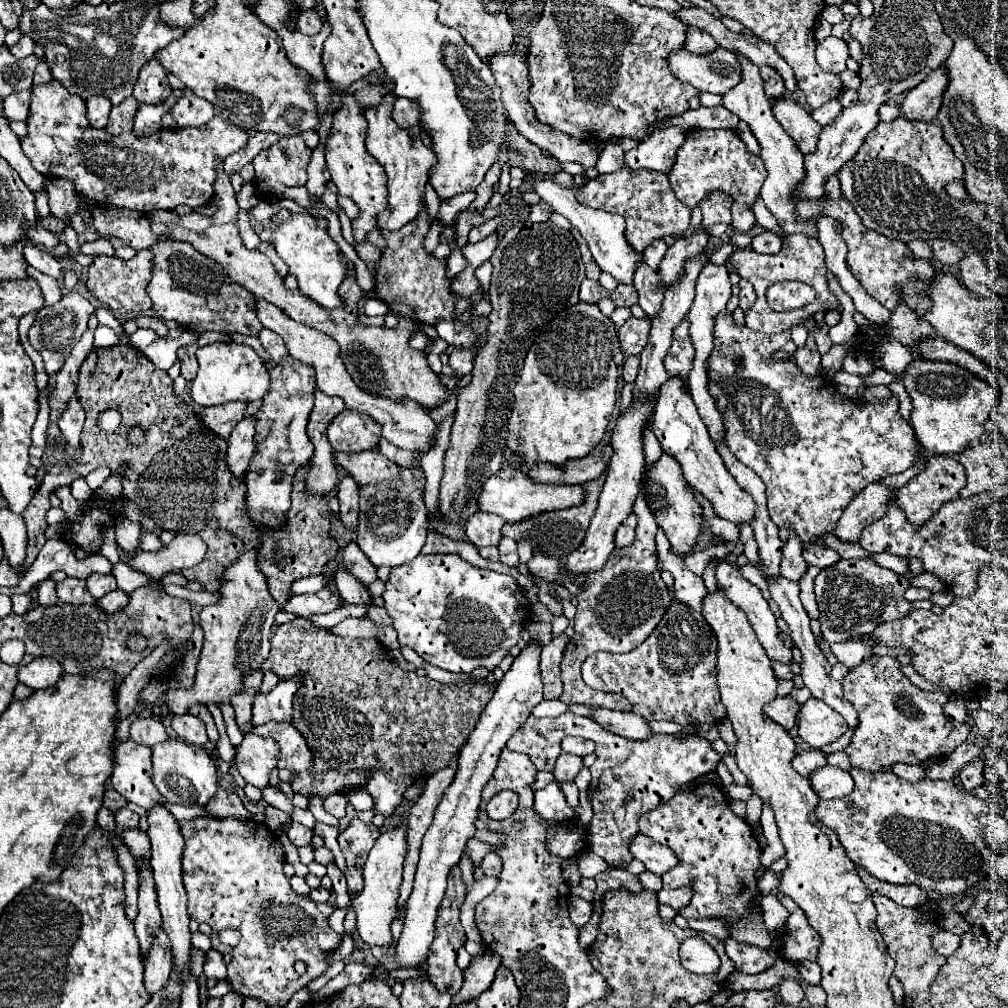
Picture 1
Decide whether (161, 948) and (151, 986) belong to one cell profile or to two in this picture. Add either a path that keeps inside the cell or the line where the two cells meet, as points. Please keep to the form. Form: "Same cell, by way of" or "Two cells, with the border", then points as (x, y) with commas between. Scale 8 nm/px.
Same cell, by way of (158, 969)

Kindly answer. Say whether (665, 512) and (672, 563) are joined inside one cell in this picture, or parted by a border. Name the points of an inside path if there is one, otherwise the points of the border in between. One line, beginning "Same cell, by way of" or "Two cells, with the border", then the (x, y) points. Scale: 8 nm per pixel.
Two cells, with the border (659, 528), (662, 529), (662, 532), (665, 532), (671, 544), (671, 551), (677, 557), (684, 558)

